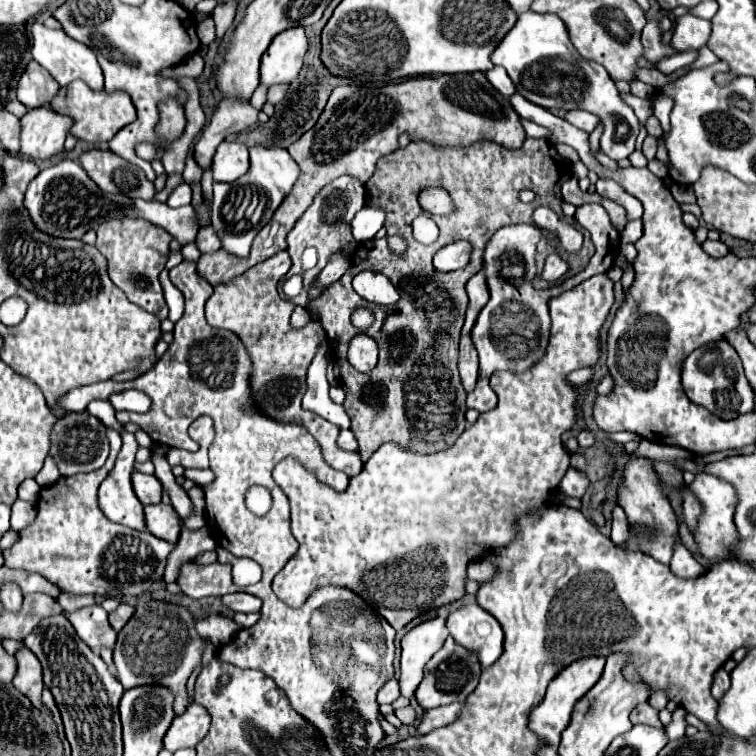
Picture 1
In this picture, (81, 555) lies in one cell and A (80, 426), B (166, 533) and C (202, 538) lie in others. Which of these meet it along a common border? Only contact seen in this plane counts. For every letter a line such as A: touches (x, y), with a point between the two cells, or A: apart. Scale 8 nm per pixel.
A: touches (101, 466)
B: touches (160, 537)
C: touches (166, 561)

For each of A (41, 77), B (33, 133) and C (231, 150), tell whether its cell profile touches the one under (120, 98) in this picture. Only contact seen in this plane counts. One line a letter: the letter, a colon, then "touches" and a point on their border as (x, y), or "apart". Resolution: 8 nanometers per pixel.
A: touches (55, 96)
B: touches (65, 115)
C: apart

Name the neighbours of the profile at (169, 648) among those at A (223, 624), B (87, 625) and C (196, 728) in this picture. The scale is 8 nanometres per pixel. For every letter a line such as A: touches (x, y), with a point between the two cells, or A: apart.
A: touches (197, 631)
B: touches (116, 640)
C: touches (184, 711)

